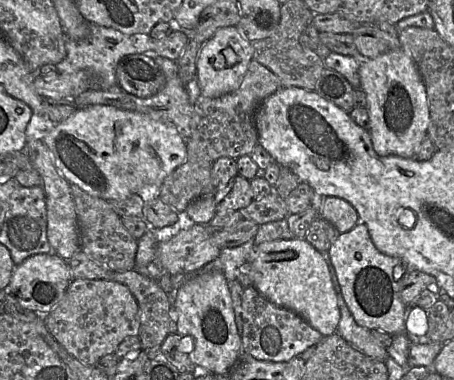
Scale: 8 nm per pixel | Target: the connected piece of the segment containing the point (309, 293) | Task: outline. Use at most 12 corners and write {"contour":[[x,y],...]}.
{"contour":[[303,238],[255,245],[253,286],[324,337],[340,309]]}

